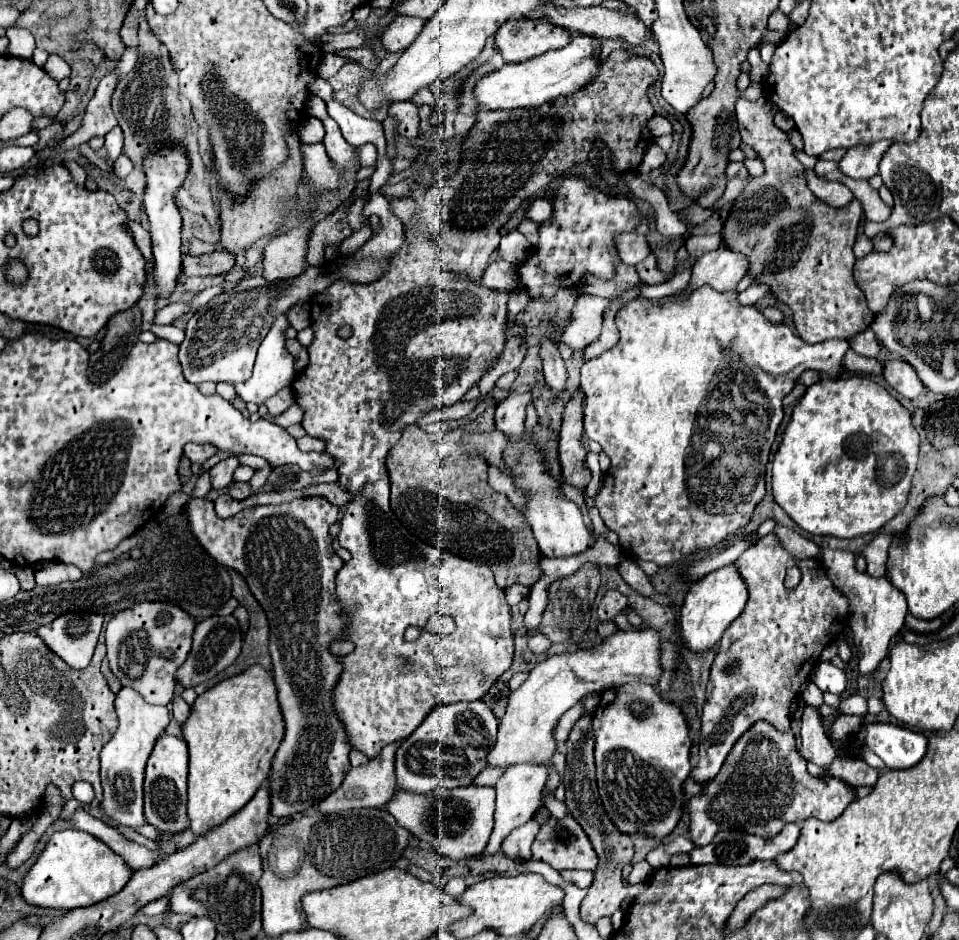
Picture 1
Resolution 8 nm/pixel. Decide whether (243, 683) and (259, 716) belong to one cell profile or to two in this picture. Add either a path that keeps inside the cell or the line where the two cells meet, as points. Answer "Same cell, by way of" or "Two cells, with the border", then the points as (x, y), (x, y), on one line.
Same cell, by way of (236, 698)

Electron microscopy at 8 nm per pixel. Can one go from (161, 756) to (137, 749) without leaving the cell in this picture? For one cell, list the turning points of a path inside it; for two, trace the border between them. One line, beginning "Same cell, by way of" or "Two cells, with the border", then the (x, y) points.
Two cells, with the border (147, 823), (144, 816), (143, 799), (145, 767), (154, 749), (156, 740), (165, 733)

